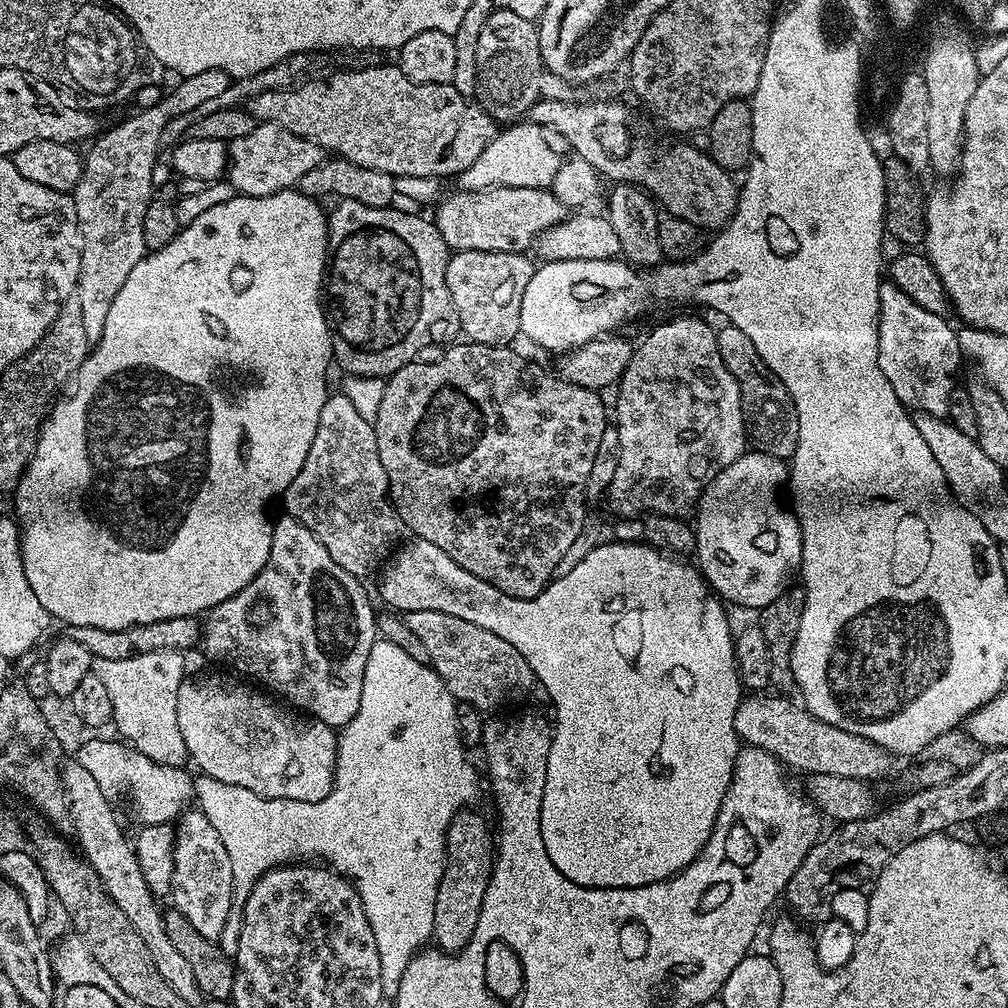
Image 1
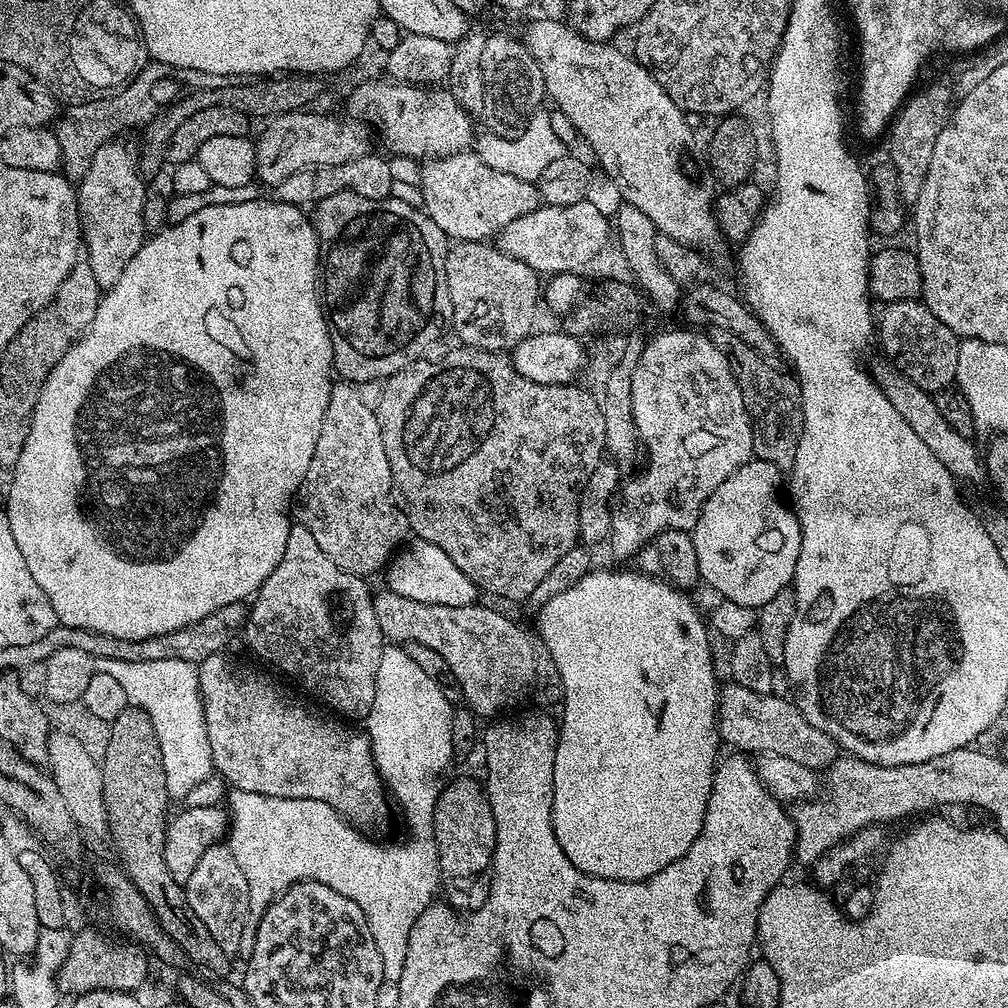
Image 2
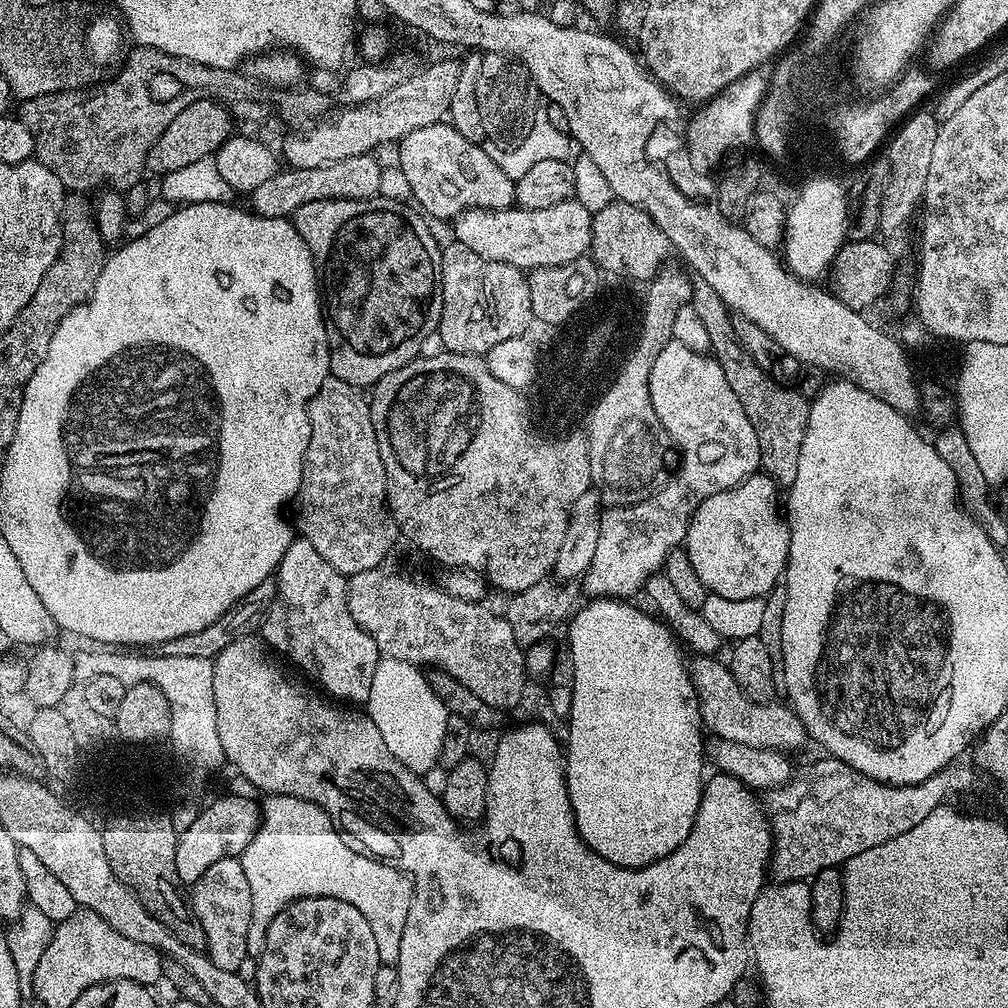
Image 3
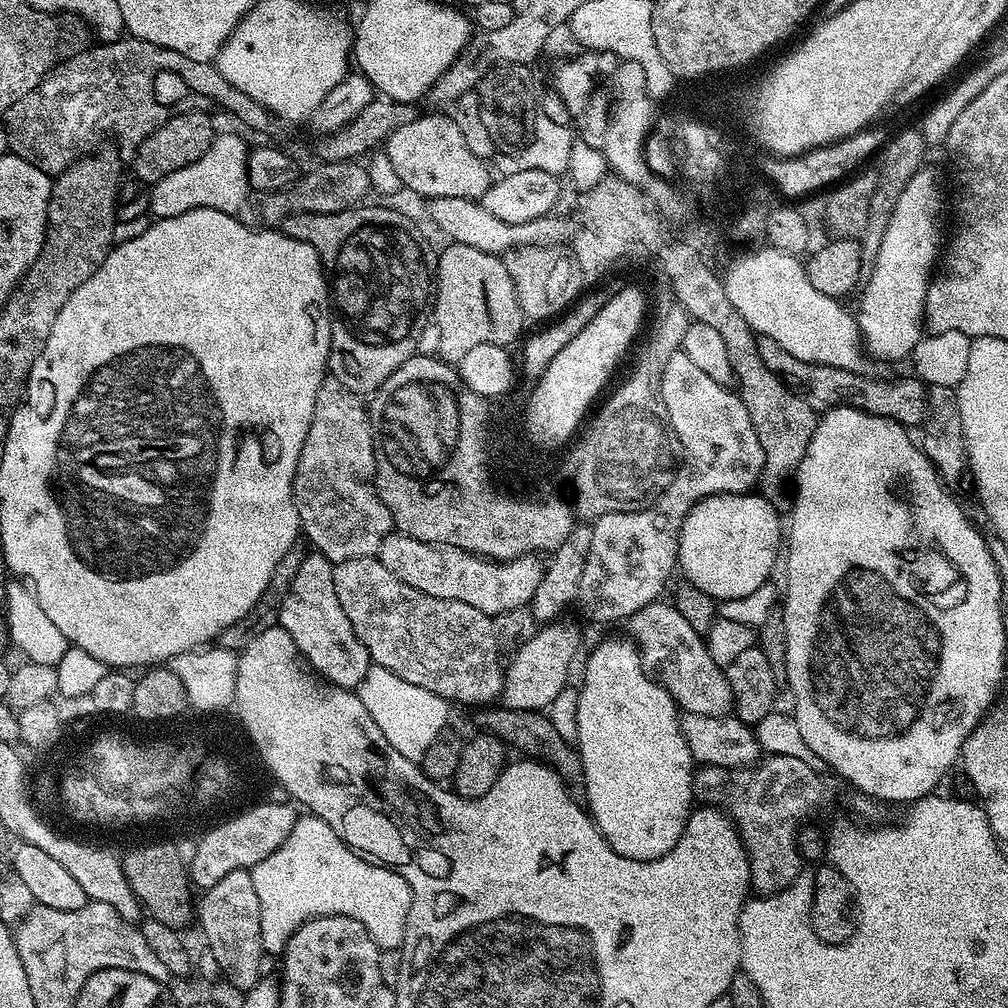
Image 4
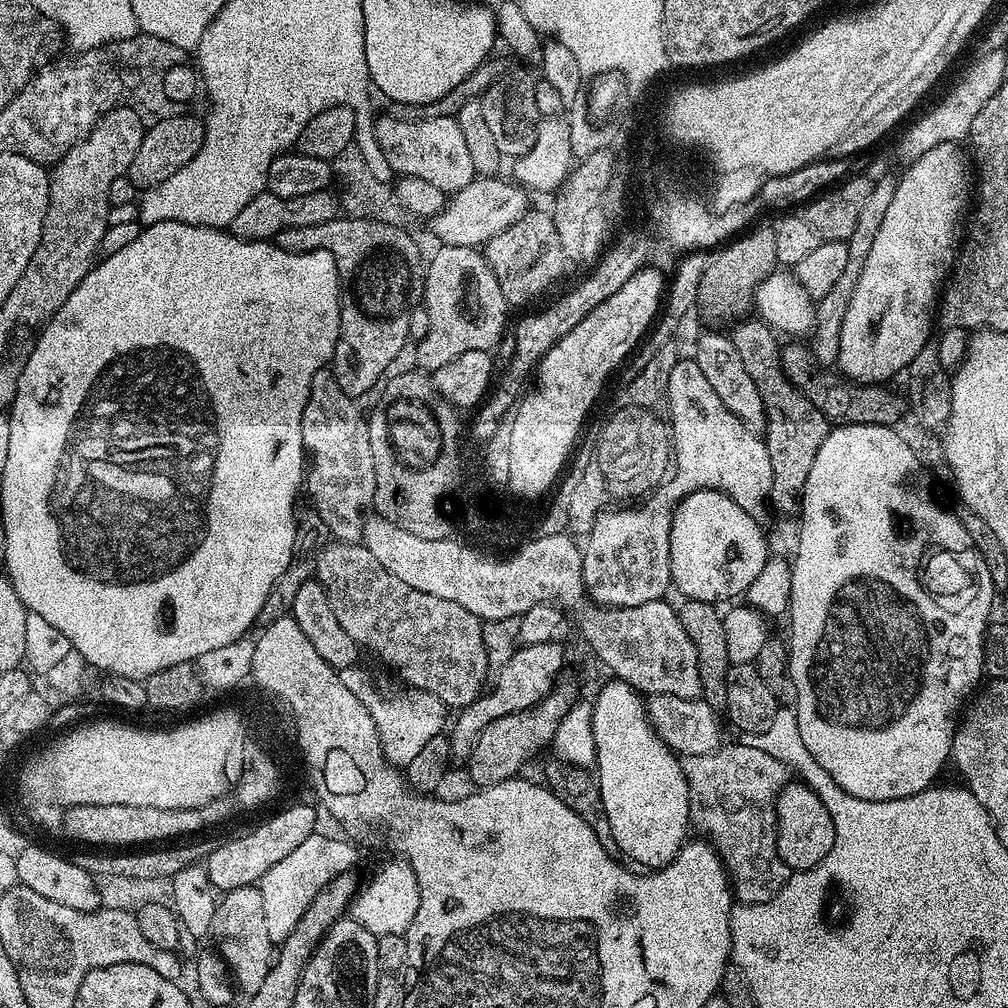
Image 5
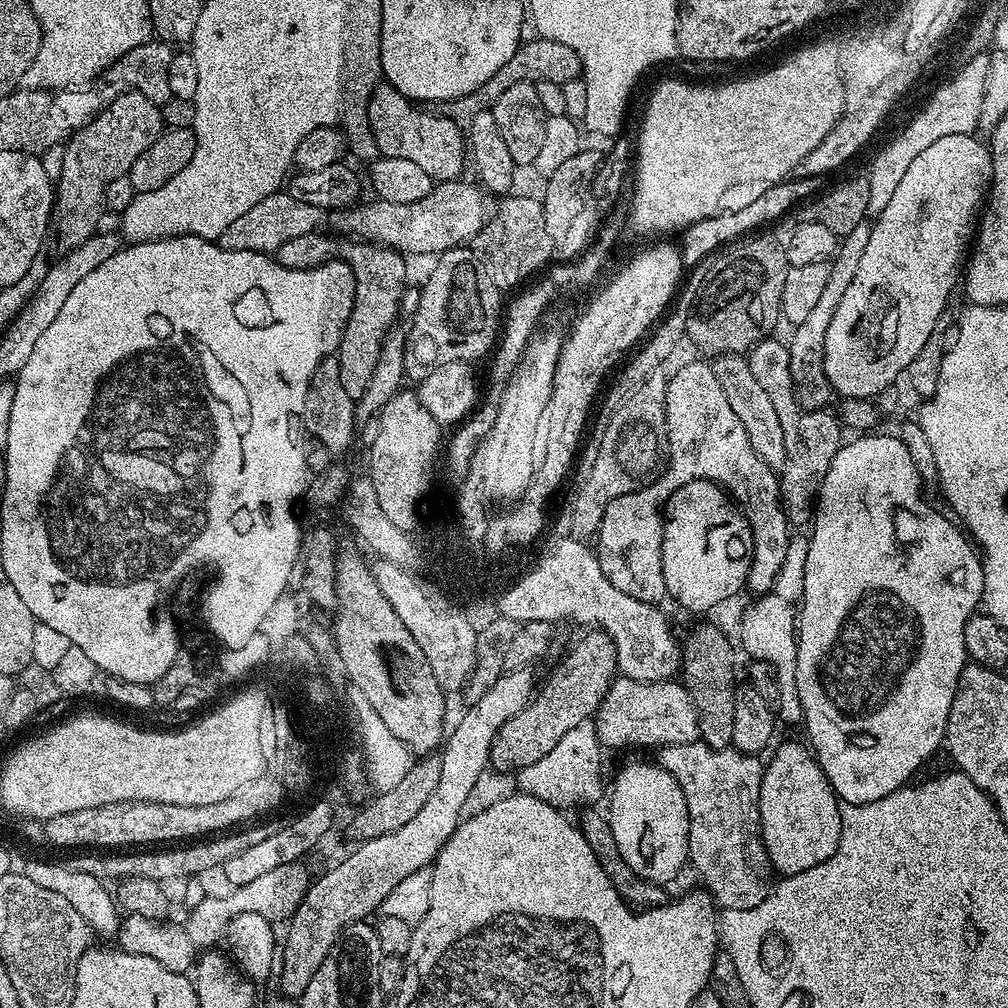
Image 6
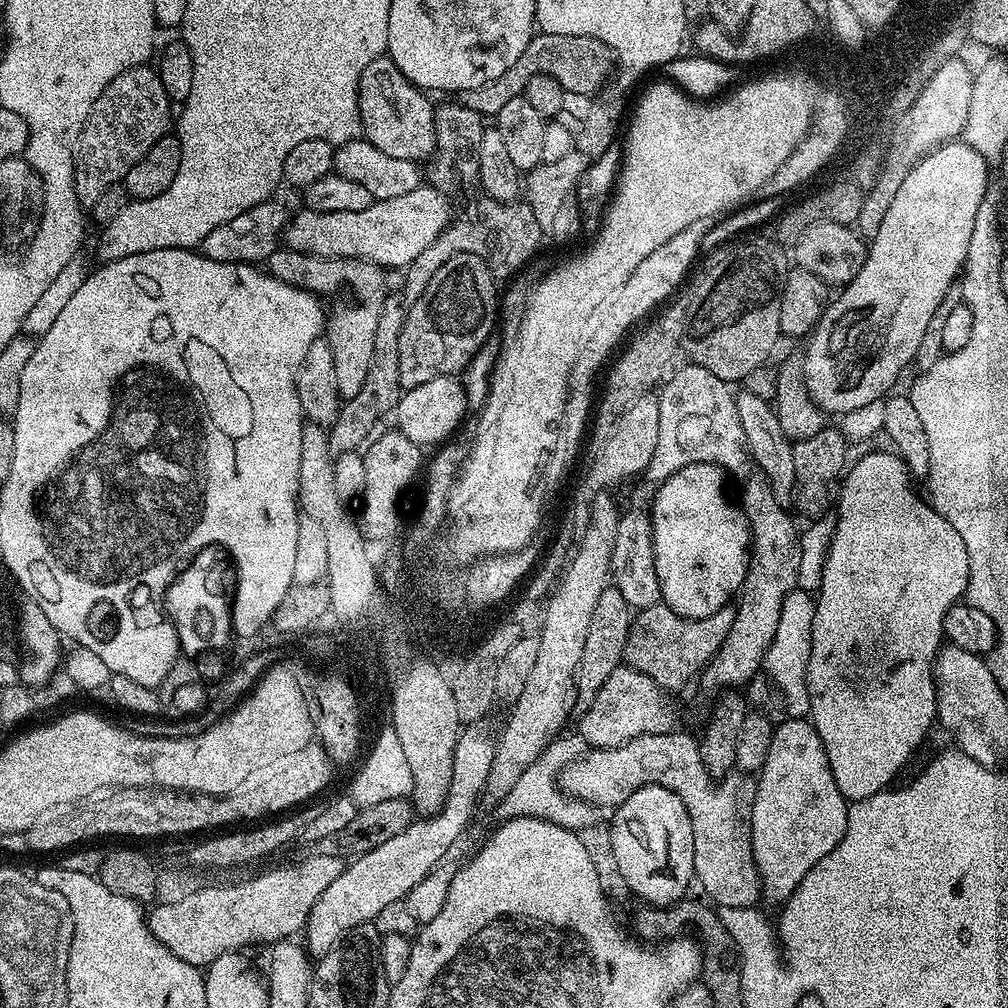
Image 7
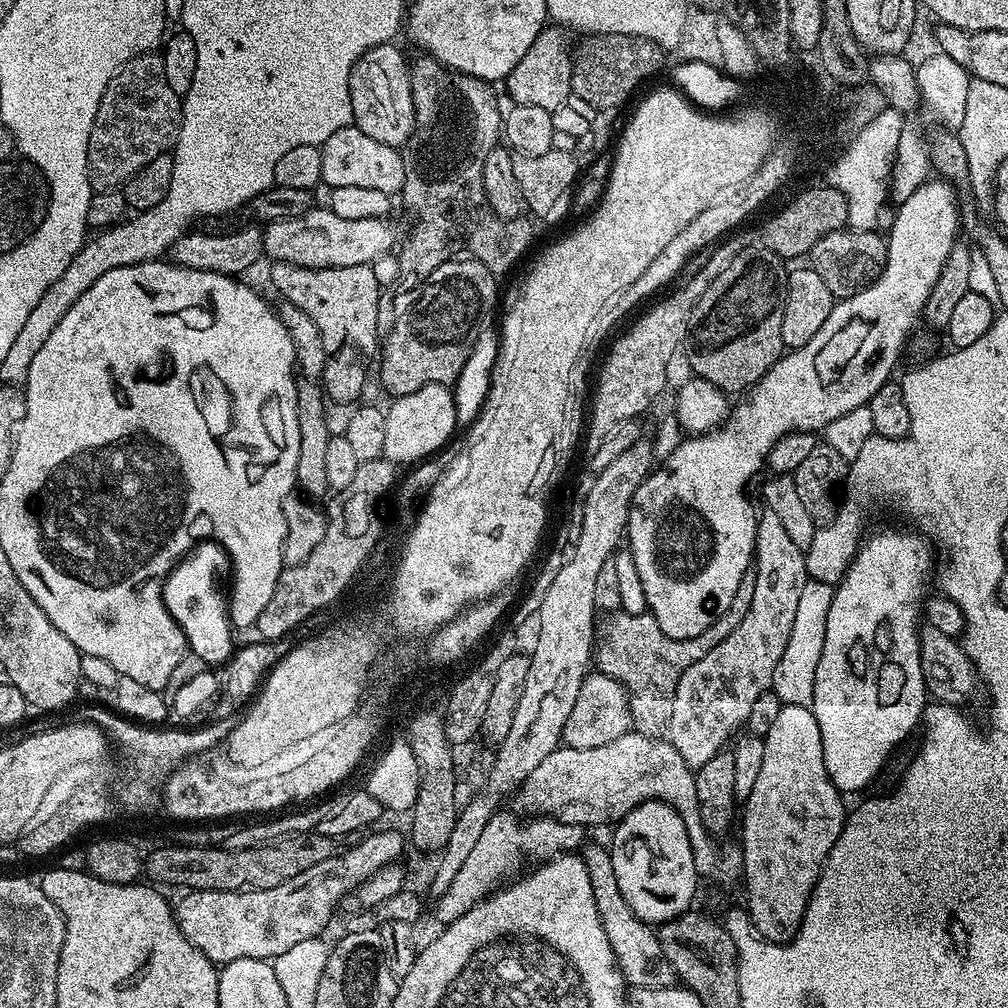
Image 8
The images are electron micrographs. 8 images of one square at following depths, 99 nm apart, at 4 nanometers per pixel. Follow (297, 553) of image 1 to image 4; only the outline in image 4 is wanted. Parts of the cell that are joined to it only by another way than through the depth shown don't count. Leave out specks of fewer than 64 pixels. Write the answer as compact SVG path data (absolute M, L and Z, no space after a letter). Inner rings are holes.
M312 550L305 555L280 607L278 624L290 634L290 638L294 638L294 646L298 646L301 656L325 680L339 688L356 690L361 687L362 678L366 678L370 661L366 646L358 642L358 634L354 634L354 626L350 626L350 618L346 618L346 610L342 610L338 602L333 567L332 561L320 552Z

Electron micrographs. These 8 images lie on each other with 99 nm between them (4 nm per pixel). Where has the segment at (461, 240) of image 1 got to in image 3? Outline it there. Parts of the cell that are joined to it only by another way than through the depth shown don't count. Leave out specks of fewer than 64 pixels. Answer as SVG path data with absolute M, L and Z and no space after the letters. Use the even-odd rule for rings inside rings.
M451 122L422 126L422 130L406 134L398 142L398 151L398 166L406 174L406 182L410 182L412 200L429 217L451 221L471 208L513 207L516 181L498 167L483 146L462 138Z

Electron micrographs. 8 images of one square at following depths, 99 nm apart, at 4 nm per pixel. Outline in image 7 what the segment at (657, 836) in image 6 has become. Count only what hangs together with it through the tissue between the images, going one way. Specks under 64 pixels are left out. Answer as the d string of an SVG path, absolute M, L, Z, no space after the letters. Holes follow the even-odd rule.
M647 784L634 790L634 794L630 794L630 798L626 798L626 802L622 802L611 816L612 860L625 886L640 902L657 908L667 908L685 899L689 895L688 887L694 884L694 826L690 826L690 814L686 814L682 798L662 786Z

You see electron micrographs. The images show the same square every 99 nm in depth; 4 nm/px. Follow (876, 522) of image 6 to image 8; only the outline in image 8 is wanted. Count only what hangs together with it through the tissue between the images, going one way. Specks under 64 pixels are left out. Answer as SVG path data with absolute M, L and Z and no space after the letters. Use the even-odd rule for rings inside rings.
M888 528L885 532L876 532L865 539L856 552L852 564L846 570L840 583L835 585L830 602L830 614L826 614L826 630L822 642L822 654L818 658L818 670L810 677L812 684L812 700L810 707L814 718L818 718L818 730L822 734L822 758L826 762L826 774L830 774L830 782L841 794L860 792L880 771L888 760L888 755L911 734L921 723L926 707L926 689L922 678L922 662L920 661L920 630L922 624L922 605L929 591L928 579L933 579L932 548L933 545L919 531L907 530L899 532L896 528Z

